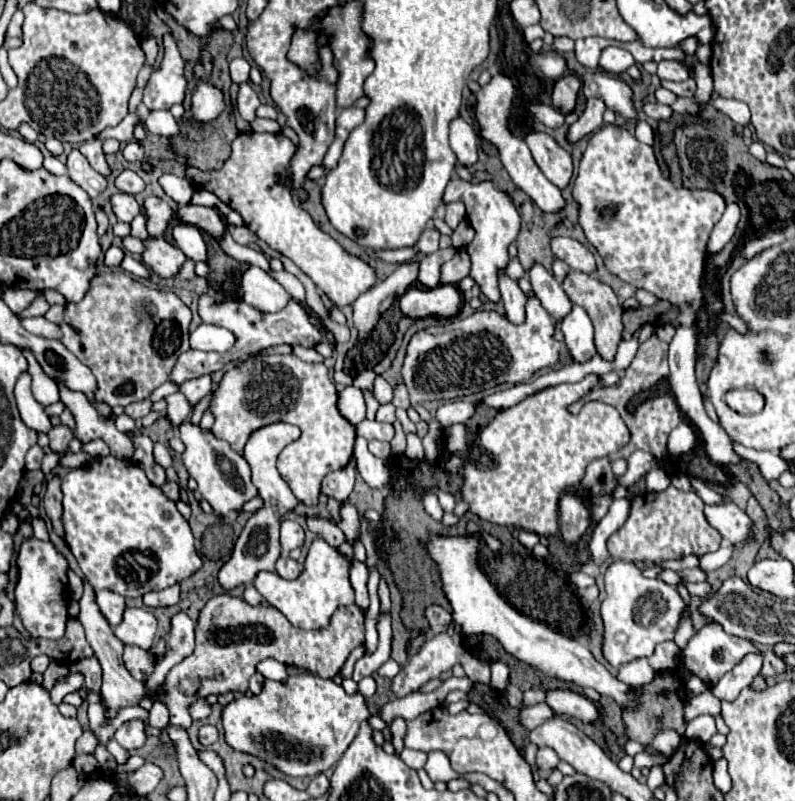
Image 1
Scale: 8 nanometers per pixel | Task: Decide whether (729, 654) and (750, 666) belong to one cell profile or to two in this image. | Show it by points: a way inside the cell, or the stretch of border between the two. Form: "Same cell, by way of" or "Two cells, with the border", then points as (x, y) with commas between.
Two cells, with the border (708, 688), (715, 686), (720, 681), (720, 678), (723, 678), (748, 654), (762, 653)

